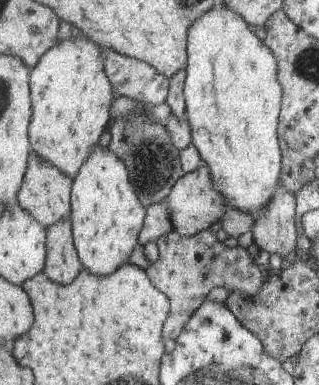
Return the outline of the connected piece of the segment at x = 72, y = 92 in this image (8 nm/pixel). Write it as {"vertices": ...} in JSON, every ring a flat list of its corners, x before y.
{"vertices":[[76,36,59,40,39,59,30,71,30,91,32,92,32,124,30,139,32,150,45,160,69,173,74,179,83,163,91,156,93,147,107,130,112,117,112,106,117,96,105,68,101,48,87,36]]}

